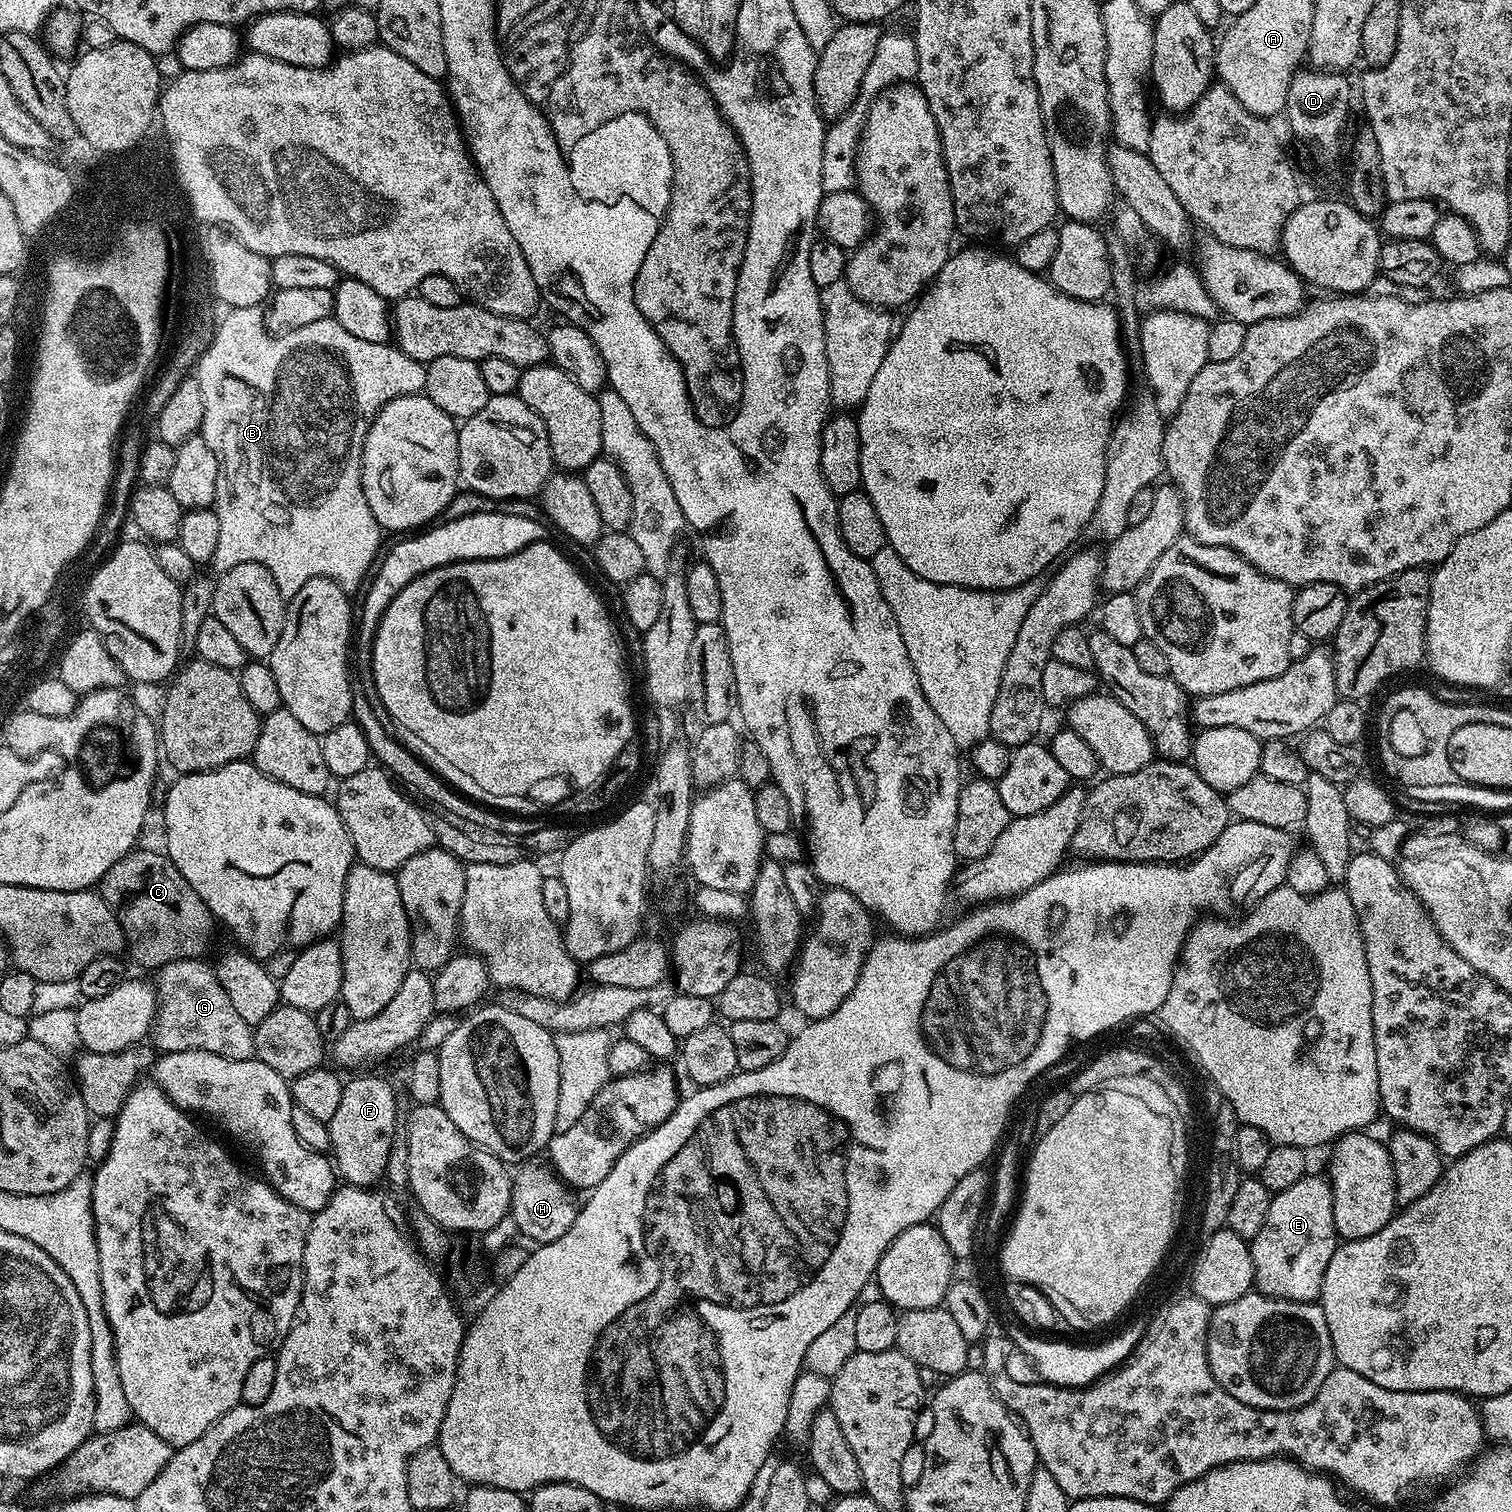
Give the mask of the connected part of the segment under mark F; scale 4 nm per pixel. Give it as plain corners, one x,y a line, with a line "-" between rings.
356,1074
356,1076
351,1081
350,1079
345,1083
344,1089
342,1090
342,1098
338,1101
338,1110
334,1114
334,1118
327,1120
328,1129
330,1130
330,1142
332,1143
330,1149
331,1159
334,1161
334,1167
341,1177
344,1176
349,1185
358,1188
367,1188
369,1186
379,1185
379,1180
383,1181
385,1179
386,1173
388,1171
388,1159
390,1158
390,1150
392,1149
392,1140
396,1137
398,1131
398,1125
396,1125
396,1092
392,1089
392,1084
388,1080
383,1080
380,1076
360,1076
364,1074

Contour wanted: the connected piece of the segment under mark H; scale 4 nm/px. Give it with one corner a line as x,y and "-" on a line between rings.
540,1162
525,1163
515,1173
512,1181
510,1219
516,1224
517,1233
521,1237
524,1235
526,1239
536,1240
532,1242
542,1245
546,1242
554,1242
554,1238
562,1238
562,1234
570,1230
578,1211
578,1204
577,1201
572,1201
573,1193
568,1185
551,1167
543,1168
536,1163

